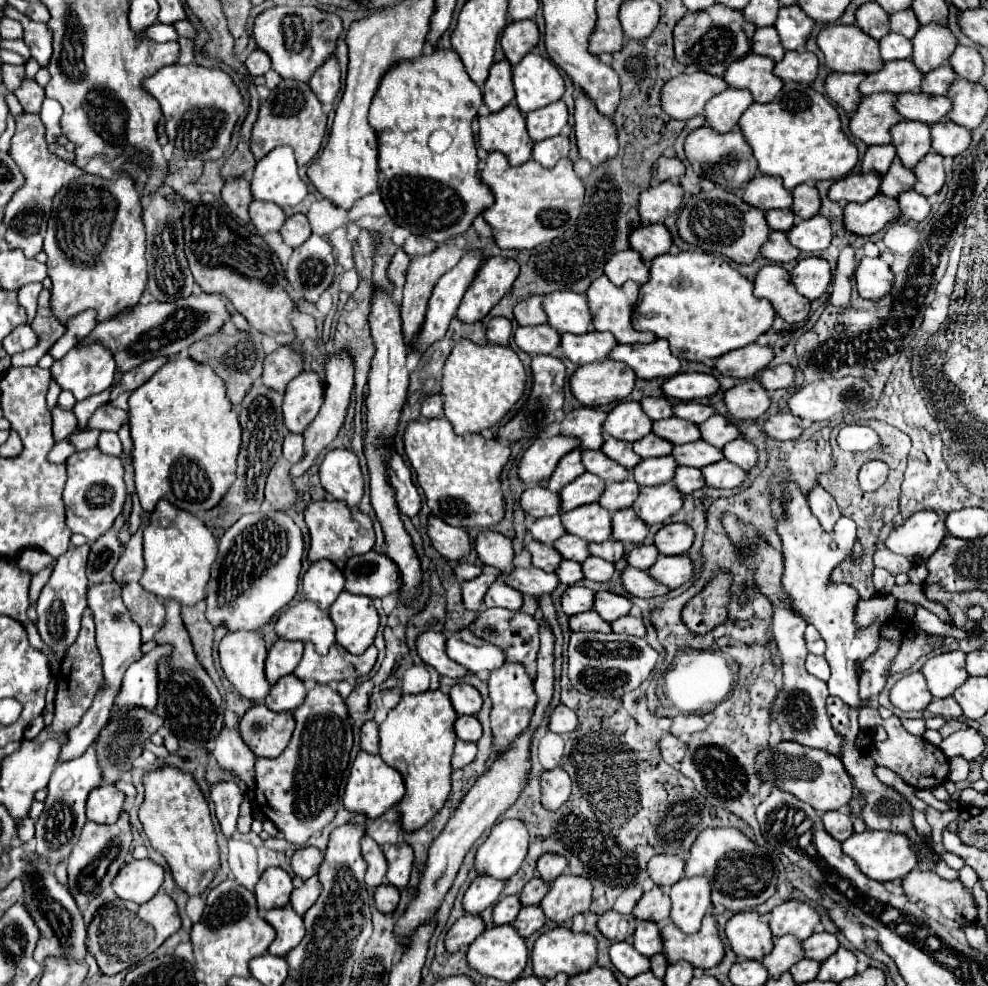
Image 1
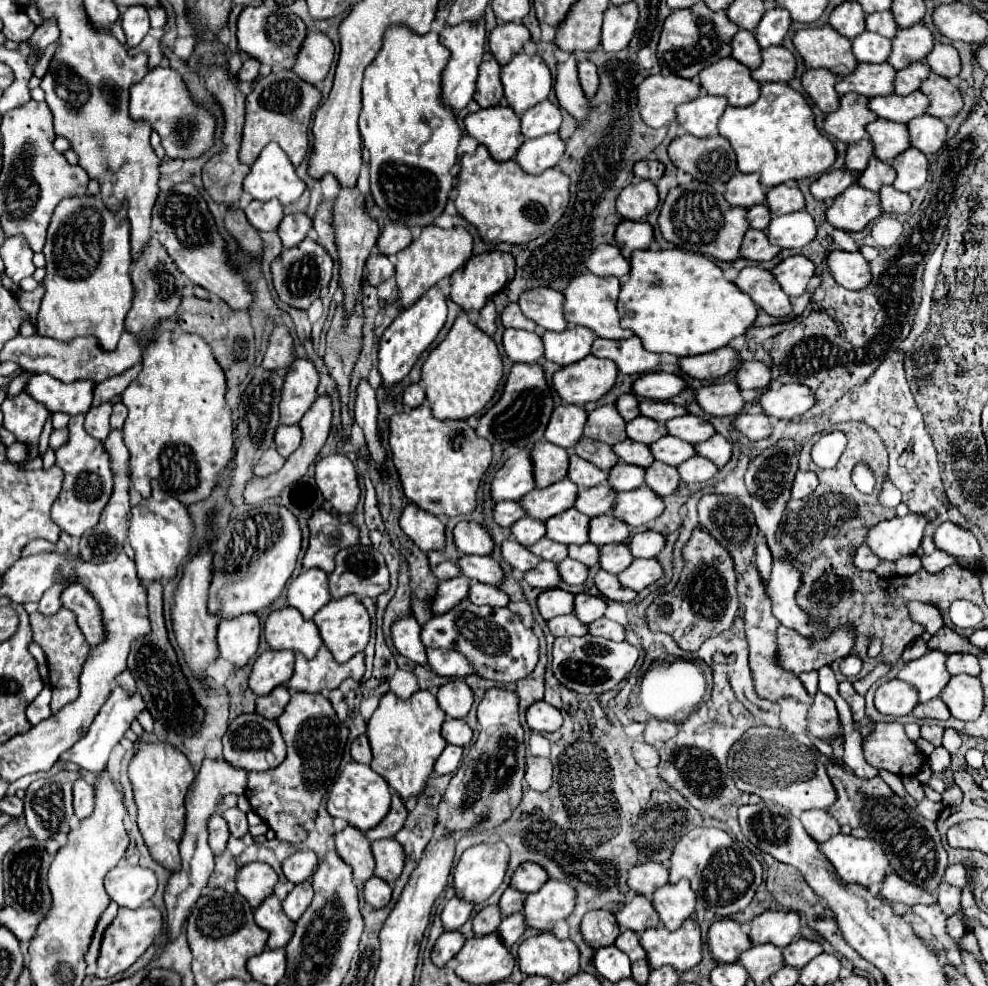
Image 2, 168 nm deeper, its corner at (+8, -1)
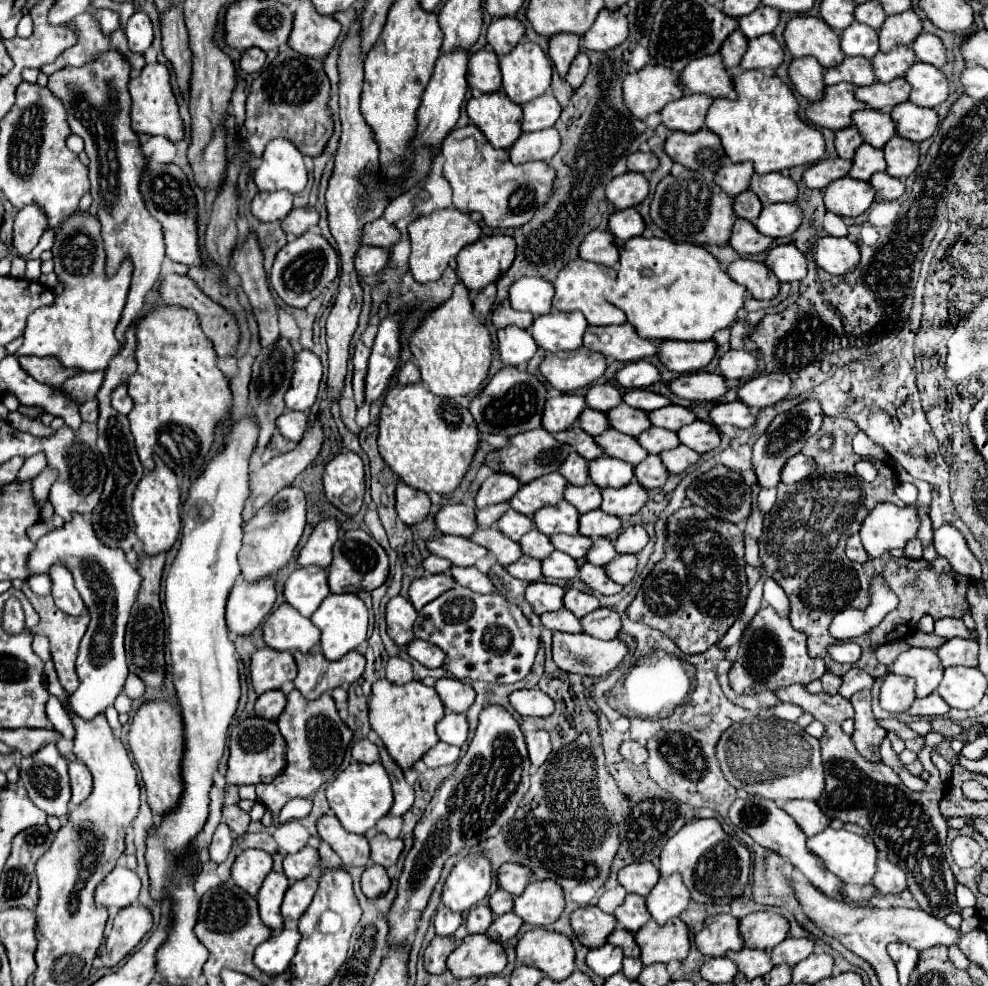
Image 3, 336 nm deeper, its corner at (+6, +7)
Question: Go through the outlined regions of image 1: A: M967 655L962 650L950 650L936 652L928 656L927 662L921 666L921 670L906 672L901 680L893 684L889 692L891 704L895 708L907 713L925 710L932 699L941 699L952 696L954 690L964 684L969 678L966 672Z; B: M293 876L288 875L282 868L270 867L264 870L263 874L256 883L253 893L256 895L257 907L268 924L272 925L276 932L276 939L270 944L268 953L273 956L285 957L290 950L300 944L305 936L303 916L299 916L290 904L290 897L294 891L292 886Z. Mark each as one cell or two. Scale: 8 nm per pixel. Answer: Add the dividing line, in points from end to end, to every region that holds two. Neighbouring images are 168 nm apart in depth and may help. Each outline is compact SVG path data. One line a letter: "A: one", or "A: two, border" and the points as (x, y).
A: two, border (920, 671), (925, 679), (927, 689), (933, 698)
B: two, border (289, 903), (280, 907), (270, 908), (262, 914)

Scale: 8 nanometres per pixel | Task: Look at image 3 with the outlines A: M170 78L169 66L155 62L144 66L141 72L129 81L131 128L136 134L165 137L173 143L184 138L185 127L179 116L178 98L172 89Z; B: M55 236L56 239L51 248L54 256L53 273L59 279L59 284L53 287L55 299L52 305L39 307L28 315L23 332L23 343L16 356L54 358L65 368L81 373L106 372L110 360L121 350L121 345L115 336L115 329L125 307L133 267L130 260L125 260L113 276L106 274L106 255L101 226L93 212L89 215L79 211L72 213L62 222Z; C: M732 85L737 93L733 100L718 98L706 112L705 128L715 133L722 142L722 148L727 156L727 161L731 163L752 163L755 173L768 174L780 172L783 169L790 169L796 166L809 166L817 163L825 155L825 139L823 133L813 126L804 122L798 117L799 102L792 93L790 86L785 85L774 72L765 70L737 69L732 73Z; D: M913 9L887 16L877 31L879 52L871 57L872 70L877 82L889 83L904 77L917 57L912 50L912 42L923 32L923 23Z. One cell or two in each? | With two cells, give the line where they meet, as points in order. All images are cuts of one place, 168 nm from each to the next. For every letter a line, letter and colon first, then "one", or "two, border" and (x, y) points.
A: one
B: one
C: one
D: two, border (910, 46), (896, 44), (886, 52), (879, 51)

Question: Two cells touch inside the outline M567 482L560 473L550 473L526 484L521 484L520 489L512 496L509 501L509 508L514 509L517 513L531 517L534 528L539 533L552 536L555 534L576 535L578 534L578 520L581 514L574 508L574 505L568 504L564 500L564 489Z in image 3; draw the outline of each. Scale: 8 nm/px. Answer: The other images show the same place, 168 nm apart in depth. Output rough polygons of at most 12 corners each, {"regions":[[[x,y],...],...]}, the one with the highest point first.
{"regions":[[[550,473],[526,484],[509,508],[532,517],[564,500],[567,482]],[[562,500],[532,515],[539,533],[578,534],[581,514]]]}

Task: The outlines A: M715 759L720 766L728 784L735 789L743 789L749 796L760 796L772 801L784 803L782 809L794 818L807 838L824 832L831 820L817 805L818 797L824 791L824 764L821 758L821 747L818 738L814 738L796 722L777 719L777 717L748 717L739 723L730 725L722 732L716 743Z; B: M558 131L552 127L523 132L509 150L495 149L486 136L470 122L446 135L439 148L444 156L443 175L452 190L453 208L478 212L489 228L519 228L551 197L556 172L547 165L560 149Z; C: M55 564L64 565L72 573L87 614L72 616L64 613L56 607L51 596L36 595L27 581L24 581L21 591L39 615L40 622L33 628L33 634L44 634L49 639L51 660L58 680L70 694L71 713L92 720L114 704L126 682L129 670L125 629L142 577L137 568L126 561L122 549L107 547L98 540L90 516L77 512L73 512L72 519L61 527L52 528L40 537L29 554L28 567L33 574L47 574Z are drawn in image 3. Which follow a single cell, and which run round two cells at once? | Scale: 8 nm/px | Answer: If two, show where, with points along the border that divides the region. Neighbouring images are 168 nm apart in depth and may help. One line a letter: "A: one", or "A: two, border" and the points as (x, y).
A: two, border (783, 802), (791, 799), (808, 799), (816, 802)
B: two, border (509, 150), (509, 158), (515, 163), (536, 160), (544, 160), (546, 162)
C: two, border (87, 613), (87, 626), (79, 642), (74, 663), (78, 685), (72, 694)

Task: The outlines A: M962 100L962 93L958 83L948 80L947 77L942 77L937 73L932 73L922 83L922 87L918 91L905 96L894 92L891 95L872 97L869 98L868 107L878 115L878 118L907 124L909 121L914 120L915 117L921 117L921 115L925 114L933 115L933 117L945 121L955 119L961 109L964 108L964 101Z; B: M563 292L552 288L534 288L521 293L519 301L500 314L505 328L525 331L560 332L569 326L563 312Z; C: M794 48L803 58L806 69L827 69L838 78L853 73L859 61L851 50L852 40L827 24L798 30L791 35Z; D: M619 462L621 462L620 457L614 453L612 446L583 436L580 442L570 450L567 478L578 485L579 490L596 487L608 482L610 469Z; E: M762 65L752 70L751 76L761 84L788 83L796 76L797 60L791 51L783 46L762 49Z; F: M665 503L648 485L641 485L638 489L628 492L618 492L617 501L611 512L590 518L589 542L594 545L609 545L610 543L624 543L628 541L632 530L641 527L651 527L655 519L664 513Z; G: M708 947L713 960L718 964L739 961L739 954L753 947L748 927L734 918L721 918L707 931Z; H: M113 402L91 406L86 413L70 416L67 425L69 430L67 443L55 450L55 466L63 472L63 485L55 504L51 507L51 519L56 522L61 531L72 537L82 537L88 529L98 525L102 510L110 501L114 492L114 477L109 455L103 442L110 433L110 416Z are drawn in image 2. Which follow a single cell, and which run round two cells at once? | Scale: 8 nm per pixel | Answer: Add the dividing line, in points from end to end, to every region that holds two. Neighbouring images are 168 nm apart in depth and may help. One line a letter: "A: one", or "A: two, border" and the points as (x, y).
A: two, border (918, 90), (921, 90), (929, 98), (927, 113)
B: two, border (517, 302), (520, 310), (538, 328)
C: one
D: two, border (570, 452), (575, 452), (600, 468), (609, 471)
E: one
F: two, border (610, 512), (622, 520), (633, 529)
G: one
H: two, border (86, 413), (83, 428), (102, 442)

